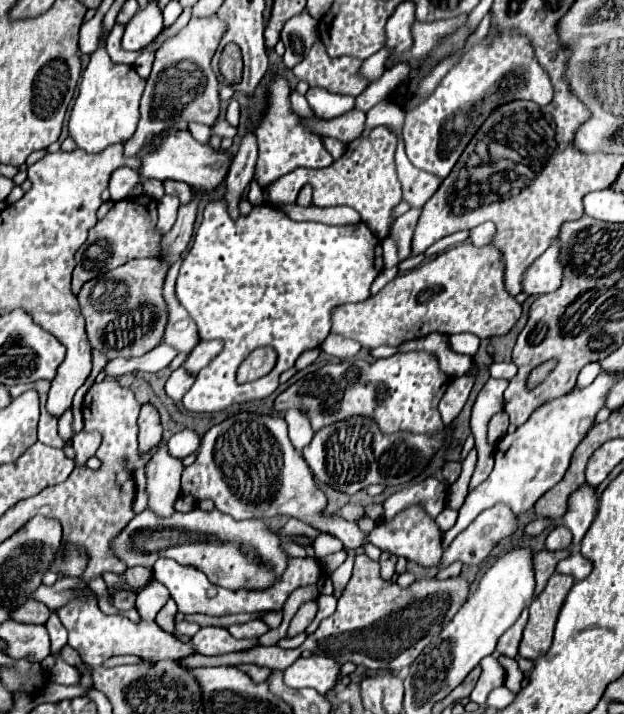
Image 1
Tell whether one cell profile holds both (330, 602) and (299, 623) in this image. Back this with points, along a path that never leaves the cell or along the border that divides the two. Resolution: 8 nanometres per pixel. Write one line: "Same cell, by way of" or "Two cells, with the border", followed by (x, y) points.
Two cells, with the border (306, 632), (306, 629), (308, 629), (309, 624), (311, 624), (311, 622), (313, 622), (313, 620), (315, 619), (318, 610), (318, 604), (316, 600)

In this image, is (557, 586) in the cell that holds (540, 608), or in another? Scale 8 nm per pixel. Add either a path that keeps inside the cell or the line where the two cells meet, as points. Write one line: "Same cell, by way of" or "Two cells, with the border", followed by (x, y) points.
Same cell, by way of (545, 611)

